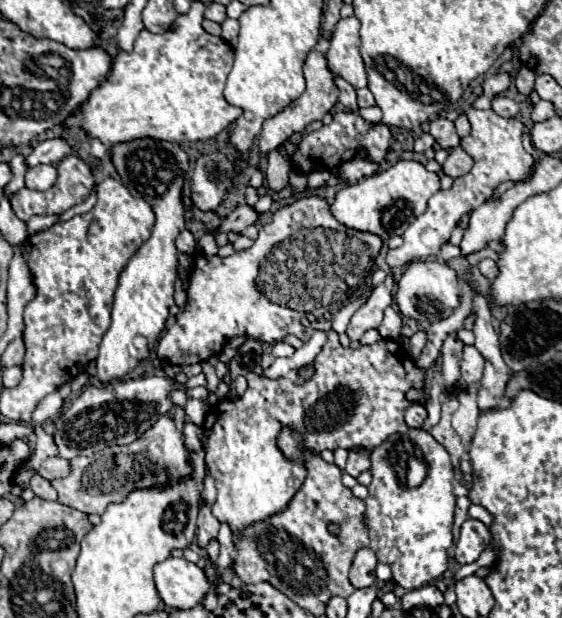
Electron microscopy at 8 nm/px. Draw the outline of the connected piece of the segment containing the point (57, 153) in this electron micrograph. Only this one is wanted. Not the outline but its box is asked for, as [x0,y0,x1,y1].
[26,138,70,168]

